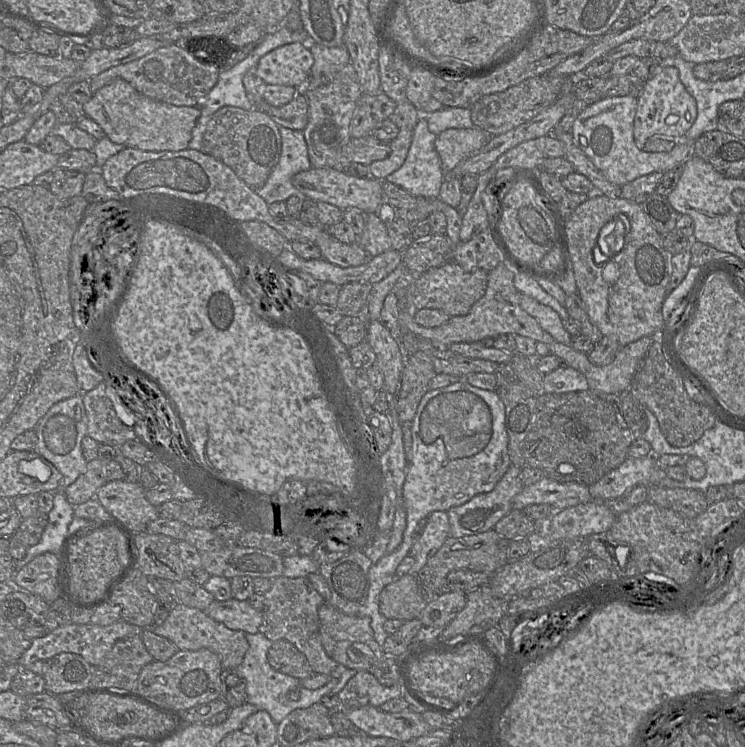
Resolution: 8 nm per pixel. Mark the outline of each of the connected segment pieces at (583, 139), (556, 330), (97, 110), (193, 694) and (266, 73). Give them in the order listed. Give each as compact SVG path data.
M605 96L582 110L572 125L571 135L574 144L593 162L595 167L612 184L622 187L643 175L652 172L665 172L675 166L682 165L694 153L694 141L678 142L669 152L645 152L636 144L633 137L633 122L637 109L637 98L632 96Z
M520 295L520 306L535 318L542 330L547 332L556 342L570 346L572 337L564 329L563 321L553 309L526 295Z
M117 78L93 94L92 98L83 104L85 114L103 129L105 135L114 143L126 148L137 148L143 151L181 151L188 149L192 131L201 115L200 108L174 106L151 99L139 93L129 82Z
M178 650L165 662L153 660L146 664L140 671L134 690L140 696L178 714L221 698L222 672L223 667L218 655L210 650Z
M295 42L265 54L256 68L266 84L291 86L301 91L310 77L313 64L309 44Z

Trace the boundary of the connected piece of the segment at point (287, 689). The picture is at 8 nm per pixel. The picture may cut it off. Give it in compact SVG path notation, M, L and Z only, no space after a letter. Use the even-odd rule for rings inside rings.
M246 633L246 639L249 643L249 649L242 663L236 668L236 672L246 683L247 703L253 704L258 710L267 711L276 724L279 724L296 709L308 708L315 703L319 703L325 695L330 693L338 694L358 672L355 669L342 668L339 681L338 678L331 678L324 686L310 690L301 687L301 681L298 678L280 673L270 666L267 660L267 654L273 642L263 633ZM294 690L299 690L299 700L289 700L289 693Z

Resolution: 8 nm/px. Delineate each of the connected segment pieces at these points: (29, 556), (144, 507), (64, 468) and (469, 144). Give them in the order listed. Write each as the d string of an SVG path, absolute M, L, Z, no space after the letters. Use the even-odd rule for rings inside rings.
M63 490L54 492L53 508L48 513L48 523L36 545L28 548L22 560L15 561L15 573L36 556L57 553L69 535L69 525L74 518L74 506L68 502Z
M113 480L101 486L95 498L112 516L111 521L138 533L159 517L158 508L147 500L146 491L139 482Z
M79 392L55 403L34 428L37 435L34 451L60 471L62 474L61 489L72 484L86 471L87 461L82 454L81 442L87 435L87 425L88 419L83 404L83 394Z
M451 128L437 135L435 149L441 167L446 172L453 171L458 164L478 152L490 136L480 128Z

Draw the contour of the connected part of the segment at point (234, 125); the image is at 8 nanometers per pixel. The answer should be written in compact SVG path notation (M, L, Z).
M224 106L213 114L203 136L203 153L230 167L251 189L261 188L280 157L278 125L266 113Z

